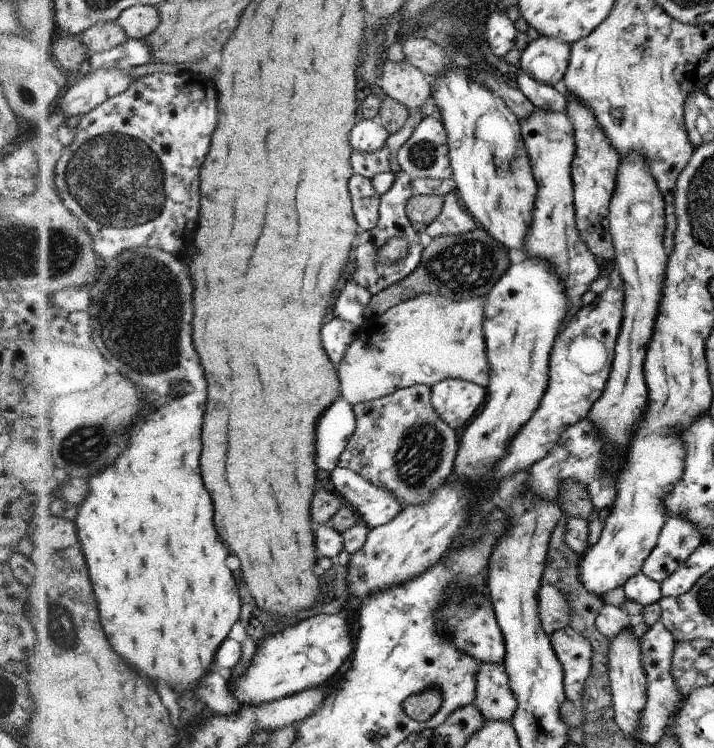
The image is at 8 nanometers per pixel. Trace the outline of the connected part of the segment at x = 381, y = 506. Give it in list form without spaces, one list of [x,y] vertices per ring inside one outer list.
[[[337,467],[331,473],[331,483],[335,492],[342,494],[369,530],[388,524],[400,514],[400,502],[392,492],[374,486],[352,470]]]

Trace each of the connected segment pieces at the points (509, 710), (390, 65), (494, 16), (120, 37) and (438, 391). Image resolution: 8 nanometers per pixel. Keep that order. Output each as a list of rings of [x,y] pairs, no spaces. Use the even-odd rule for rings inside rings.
[[[481,662],[477,674],[476,700],[473,703],[484,720],[510,722],[515,717],[519,703],[510,687],[509,672],[504,662]]]
[[[386,60],[380,70],[380,86],[390,98],[410,110],[417,110],[426,104],[432,95],[430,79],[419,69],[405,60]]]
[[[491,8],[486,25],[485,39],[491,51],[496,56],[505,57],[506,54],[516,47],[517,29],[507,14],[502,14]]]
[[[118,21],[101,22],[89,27],[82,35],[91,54],[114,50],[129,39],[126,29]]]
[[[448,379],[431,386],[432,403],[436,411],[454,430],[464,428],[474,418],[486,398],[486,390],[478,383]]]

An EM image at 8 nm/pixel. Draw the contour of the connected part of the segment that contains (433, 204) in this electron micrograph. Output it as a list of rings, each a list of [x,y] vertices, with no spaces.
[[[413,195],[408,202],[408,213],[414,230],[420,235],[440,216],[444,208],[443,196]]]

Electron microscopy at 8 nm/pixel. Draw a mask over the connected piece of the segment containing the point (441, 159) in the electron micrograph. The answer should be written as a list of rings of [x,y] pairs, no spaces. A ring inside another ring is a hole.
[[[439,115],[424,117],[398,150],[398,164],[412,180],[451,178],[447,134]]]

